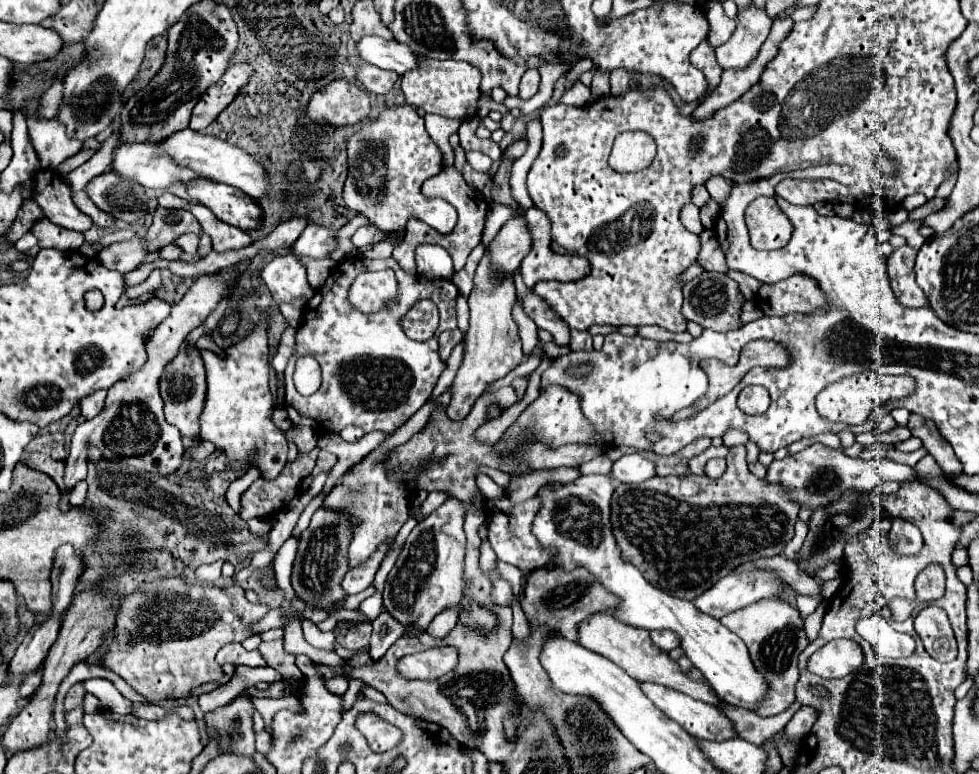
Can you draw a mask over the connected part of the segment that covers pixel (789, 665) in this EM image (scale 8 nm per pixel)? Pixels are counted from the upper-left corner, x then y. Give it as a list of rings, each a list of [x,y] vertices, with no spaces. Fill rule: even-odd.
[[[761,600],[723,616],[721,624],[735,632],[747,644],[757,672],[763,674],[765,682],[769,684],[769,694],[757,704],[757,710],[753,712],[759,716],[775,716],[787,710],[795,702],[795,682],[799,678],[797,656],[809,644],[803,632],[803,618],[799,616],[799,612],[787,602]]]

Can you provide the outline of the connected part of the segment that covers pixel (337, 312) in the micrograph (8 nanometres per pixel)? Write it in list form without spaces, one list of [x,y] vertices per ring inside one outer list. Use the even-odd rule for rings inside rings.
[[[355,256],[337,264],[323,288],[319,288],[305,305],[303,322],[296,334],[296,353],[284,371],[285,406],[291,424],[309,426],[317,436],[337,434],[347,426],[359,426],[365,432],[393,432],[403,426],[431,398],[433,386],[445,368],[437,352],[437,338],[443,330],[457,328],[457,294],[459,290],[451,280],[429,280],[425,276],[411,274],[403,270],[393,256],[379,260]],[[383,268],[393,268],[397,274],[401,288],[399,302],[391,304],[391,308],[381,314],[365,316],[349,306],[349,284],[365,270]],[[421,298],[433,300],[441,312],[439,328],[427,342],[409,340],[401,330],[401,314]],[[303,356],[313,356],[323,370],[323,384],[311,396],[301,396],[293,382],[296,361]]]

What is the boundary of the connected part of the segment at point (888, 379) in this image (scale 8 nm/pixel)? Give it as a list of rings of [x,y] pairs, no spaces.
[[[857,374],[857,376],[849,376],[837,384],[827,386],[823,392],[817,394],[817,412],[821,414],[821,418],[829,420],[829,422],[845,422],[847,426],[853,424],[863,424],[867,420],[867,416],[875,410],[875,406],[889,402],[889,400],[897,400],[897,398],[905,398],[915,390],[915,380],[910,376],[891,376],[885,374]]]

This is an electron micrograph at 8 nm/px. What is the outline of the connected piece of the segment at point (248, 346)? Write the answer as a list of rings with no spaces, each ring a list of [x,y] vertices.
[[[267,322],[257,324],[247,338],[225,348],[225,356],[211,350],[199,350],[207,370],[207,394],[199,430],[201,440],[211,442],[229,460],[243,460],[249,468],[255,466],[261,472],[261,478],[273,480],[287,462],[287,440],[271,418],[275,404],[269,388],[271,364],[265,328]]]

